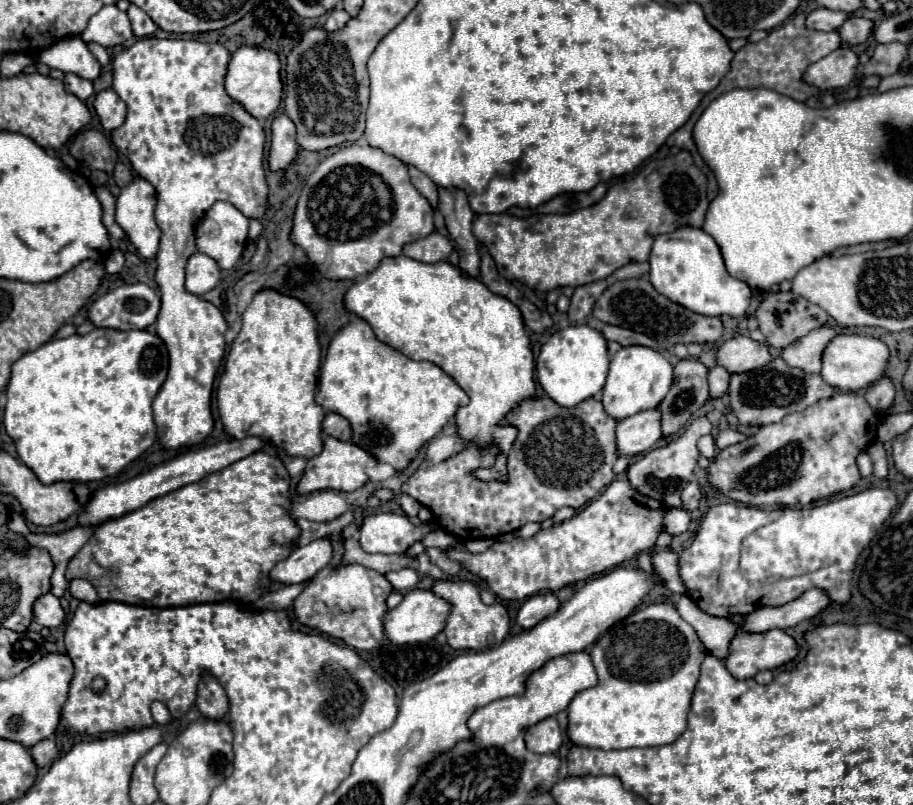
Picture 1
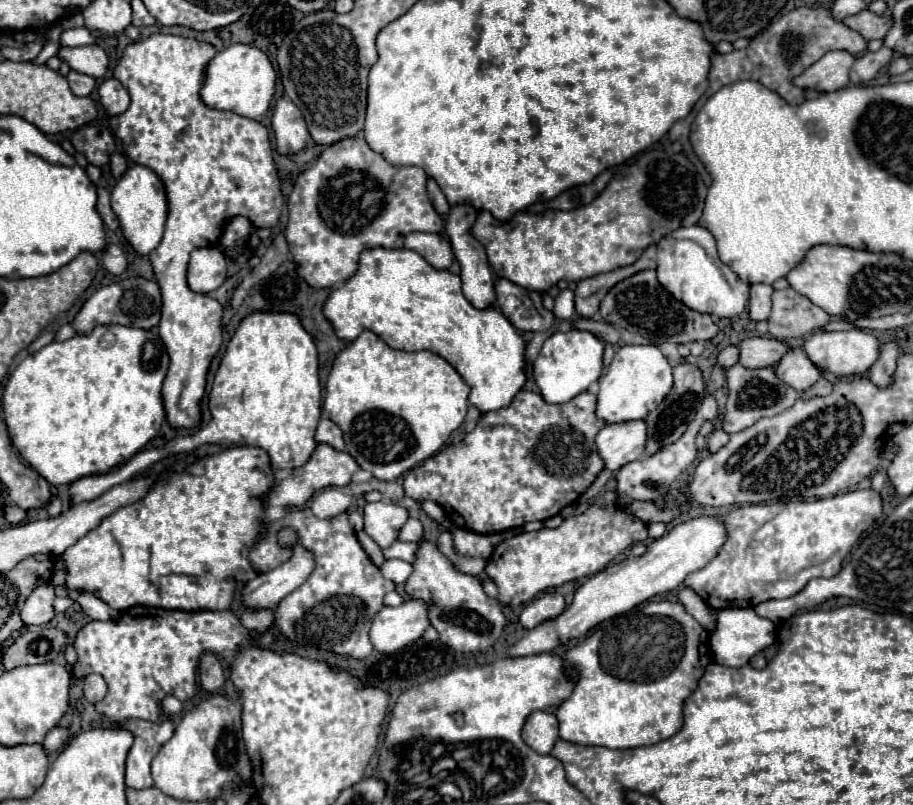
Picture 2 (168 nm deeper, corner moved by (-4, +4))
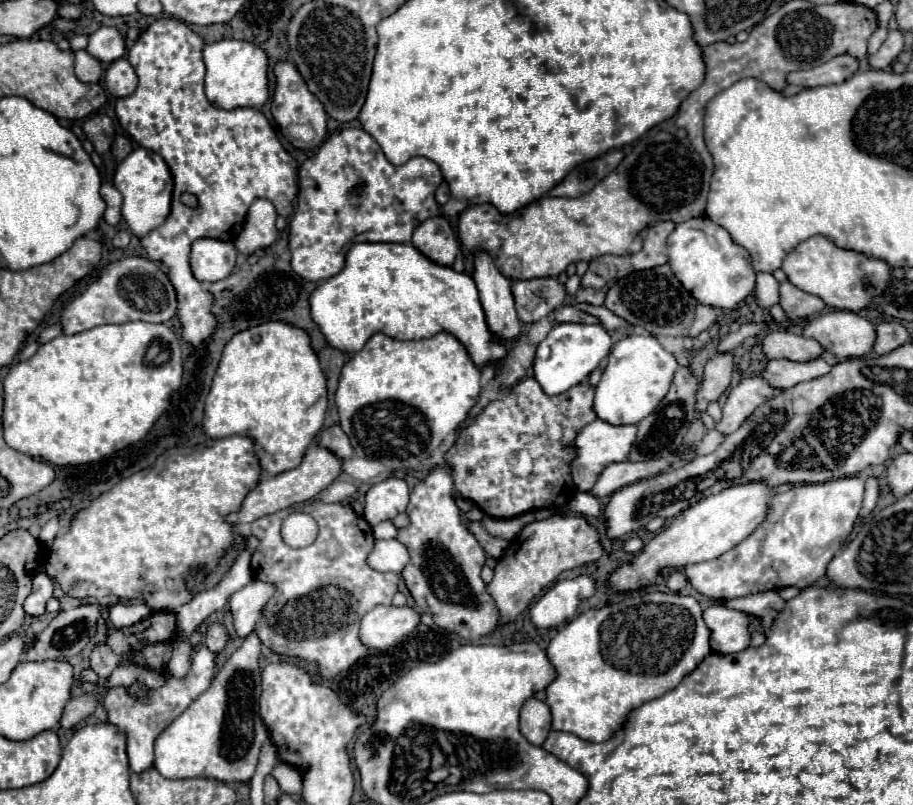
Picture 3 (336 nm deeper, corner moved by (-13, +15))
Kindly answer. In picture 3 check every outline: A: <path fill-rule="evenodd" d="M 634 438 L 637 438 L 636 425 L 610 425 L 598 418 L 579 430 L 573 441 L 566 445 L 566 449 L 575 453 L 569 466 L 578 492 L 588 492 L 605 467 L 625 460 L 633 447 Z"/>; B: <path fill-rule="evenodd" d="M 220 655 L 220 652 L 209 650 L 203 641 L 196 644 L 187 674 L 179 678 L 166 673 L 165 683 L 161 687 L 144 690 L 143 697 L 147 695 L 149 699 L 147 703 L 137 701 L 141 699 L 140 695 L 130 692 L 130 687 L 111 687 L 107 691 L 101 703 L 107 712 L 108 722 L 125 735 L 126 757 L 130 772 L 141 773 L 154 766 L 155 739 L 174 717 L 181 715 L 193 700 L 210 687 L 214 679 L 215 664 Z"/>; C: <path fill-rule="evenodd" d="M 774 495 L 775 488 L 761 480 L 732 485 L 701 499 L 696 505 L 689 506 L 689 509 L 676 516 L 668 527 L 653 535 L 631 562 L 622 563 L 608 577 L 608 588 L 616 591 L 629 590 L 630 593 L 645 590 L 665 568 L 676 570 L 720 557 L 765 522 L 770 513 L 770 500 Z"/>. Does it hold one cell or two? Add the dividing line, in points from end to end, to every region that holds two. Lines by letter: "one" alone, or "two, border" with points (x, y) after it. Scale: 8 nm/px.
A: one
B: one
C: one

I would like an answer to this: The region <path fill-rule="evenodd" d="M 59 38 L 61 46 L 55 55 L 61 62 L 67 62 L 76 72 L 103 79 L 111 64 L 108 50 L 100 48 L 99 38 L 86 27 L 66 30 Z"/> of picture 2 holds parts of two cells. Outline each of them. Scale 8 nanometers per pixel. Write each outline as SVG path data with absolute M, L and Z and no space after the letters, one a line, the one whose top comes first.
M86 27L69 29L61 33L59 44L62 46L86 46L99 42Z
M100 42L86 46L60 46L57 58L61 62L67 62L70 69L88 74L94 79L102 80L111 66L109 61L108 50L100 48Z

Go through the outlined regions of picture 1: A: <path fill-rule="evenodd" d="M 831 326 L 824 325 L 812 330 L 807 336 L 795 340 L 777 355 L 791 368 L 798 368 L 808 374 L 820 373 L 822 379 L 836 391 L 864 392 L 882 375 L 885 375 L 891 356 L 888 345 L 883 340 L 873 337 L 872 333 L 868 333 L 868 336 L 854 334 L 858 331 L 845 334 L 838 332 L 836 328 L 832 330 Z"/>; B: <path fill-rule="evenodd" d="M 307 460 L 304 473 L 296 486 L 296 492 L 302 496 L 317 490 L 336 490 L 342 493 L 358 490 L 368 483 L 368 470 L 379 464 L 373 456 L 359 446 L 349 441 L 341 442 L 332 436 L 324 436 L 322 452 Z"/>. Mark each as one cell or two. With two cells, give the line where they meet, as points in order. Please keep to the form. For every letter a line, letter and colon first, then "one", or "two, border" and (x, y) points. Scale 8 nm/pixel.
A: two, border (838, 332), (821, 352), (820, 372)
B: one

